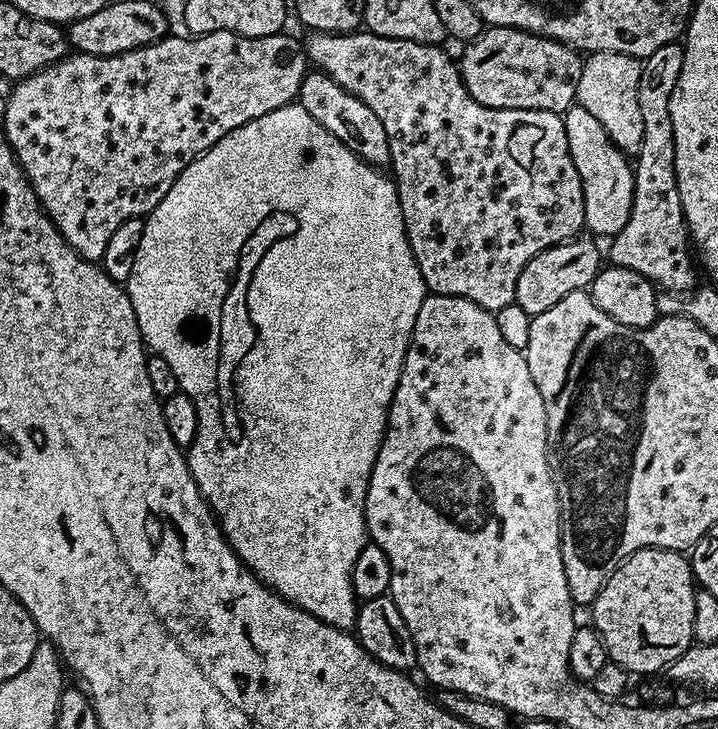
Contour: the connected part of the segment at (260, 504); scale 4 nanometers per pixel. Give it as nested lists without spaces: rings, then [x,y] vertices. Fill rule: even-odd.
[[[276,102],[269,103],[261,108],[260,111],[253,112],[251,116],[244,120],[239,120],[237,124],[230,126],[222,134],[214,137],[198,155],[190,158],[190,162],[186,162],[184,169],[164,187],[163,194],[156,199],[154,206],[150,209],[148,215],[143,217],[142,223],[139,225],[142,230],[142,238],[136,247],[134,270],[130,274],[126,285],[128,297],[134,306],[134,318],[140,327],[140,337],[155,355],[166,358],[166,362],[170,362],[170,370],[174,370],[174,378],[178,378],[180,391],[192,399],[194,406],[198,410],[198,434],[194,438],[192,445],[186,450],[188,469],[198,486],[198,490],[204,495],[204,499],[208,501],[208,506],[212,509],[220,529],[223,530],[225,538],[228,539],[228,545],[235,550],[238,559],[262,583],[267,584],[273,592],[279,592],[280,596],[288,601],[289,604],[294,604],[296,607],[306,610],[311,616],[318,618],[322,622],[345,630],[351,629],[357,620],[358,597],[355,590],[352,589],[354,562],[365,544],[369,543],[370,540],[368,526],[364,522],[364,499],[368,493],[368,479],[380,449],[380,442],[383,440],[388,427],[388,408],[392,405],[394,390],[398,386],[398,378],[404,369],[404,359],[414,330],[414,322],[418,318],[418,310],[422,310],[422,302],[426,295],[424,279],[418,270],[416,259],[408,245],[408,235],[400,225],[397,201],[393,197],[391,200],[384,192],[387,191],[381,190],[377,185],[371,184],[369,180],[359,176],[357,172],[353,172],[344,157],[329,144],[323,134],[310,126],[310,122],[297,110],[295,103],[288,102],[288,104],[280,105],[276,105]]]

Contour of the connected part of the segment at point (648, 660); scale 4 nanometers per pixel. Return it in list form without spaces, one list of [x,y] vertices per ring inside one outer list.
[[[643,548],[635,552],[633,556],[629,556],[628,559],[616,569],[616,573],[604,583],[604,588],[597,594],[596,599],[593,600],[590,605],[590,611],[592,611],[592,619],[590,620],[597,632],[600,633],[601,642],[604,643],[604,648],[607,652],[607,659],[613,664],[622,666],[630,674],[636,674],[636,672],[656,672],[659,668],[667,669],[687,648],[691,648],[694,643],[692,631],[694,630],[697,591],[698,588],[694,583],[689,557],[685,555],[683,551],[672,552],[668,548]]]

